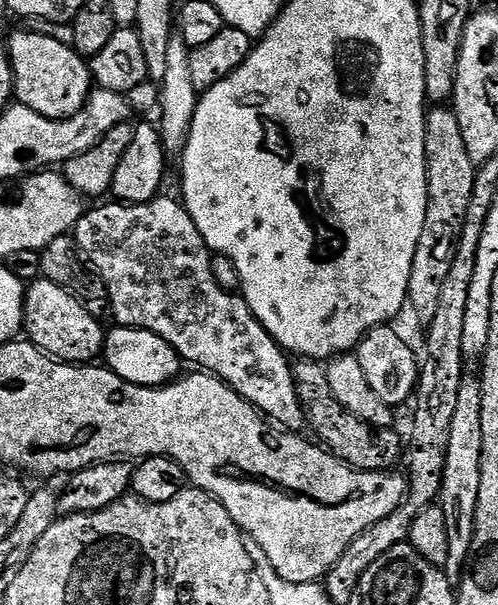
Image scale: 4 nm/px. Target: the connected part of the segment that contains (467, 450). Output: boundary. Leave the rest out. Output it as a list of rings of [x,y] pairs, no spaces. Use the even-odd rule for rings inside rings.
[[[464,375],[461,391],[457,397],[457,411],[453,413],[453,423],[449,430],[449,450],[445,450],[445,474],[441,482],[439,508],[445,510],[445,527],[449,529],[449,562],[445,569],[452,582],[459,581],[466,569],[469,550],[473,546],[473,530],[475,529],[475,511],[477,498],[481,494],[481,386],[478,375]]]

